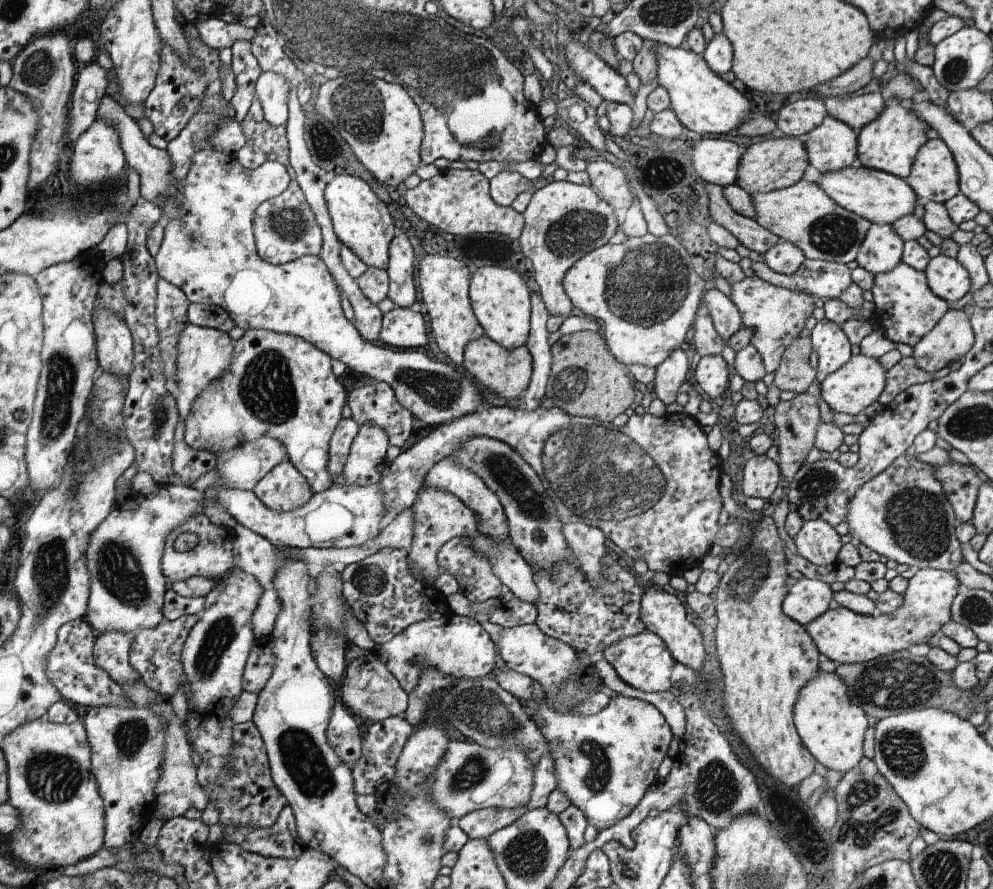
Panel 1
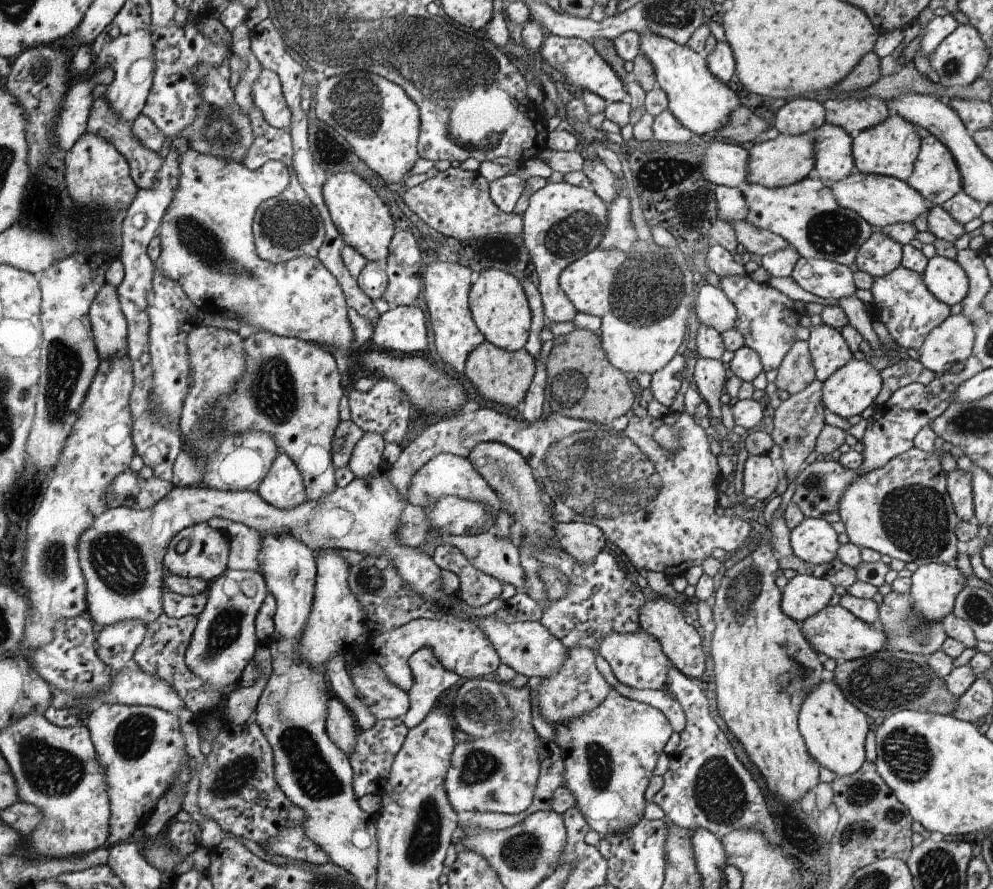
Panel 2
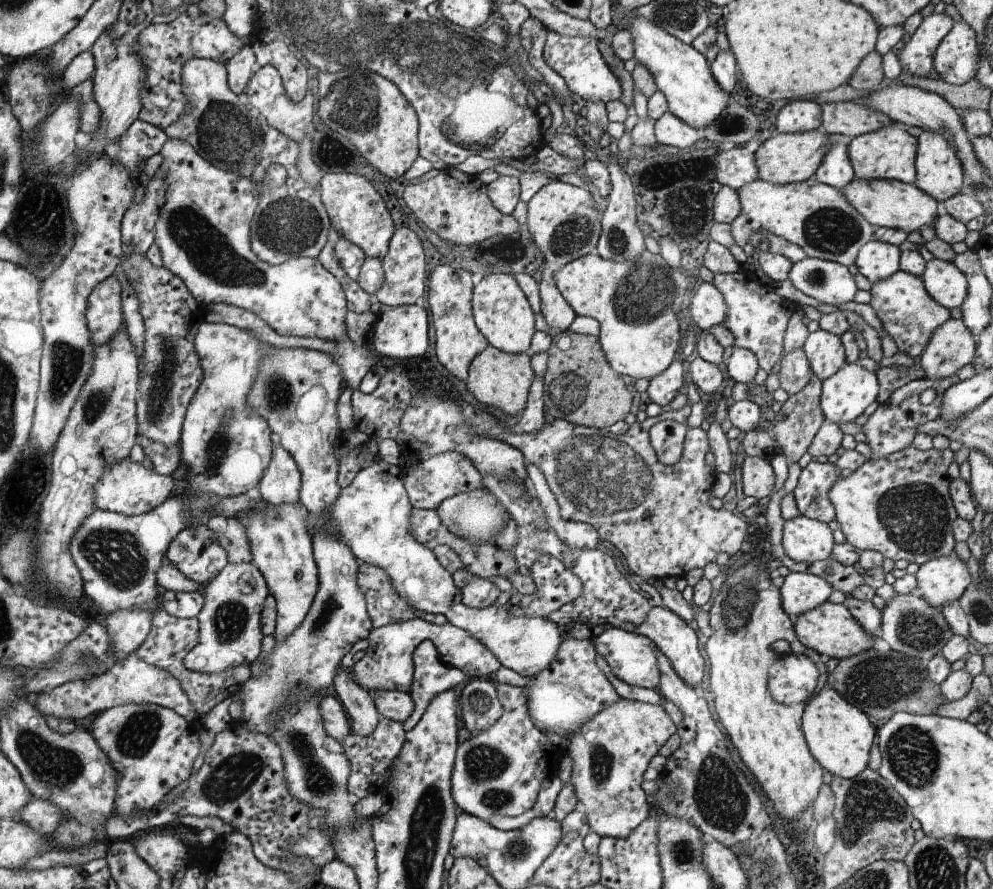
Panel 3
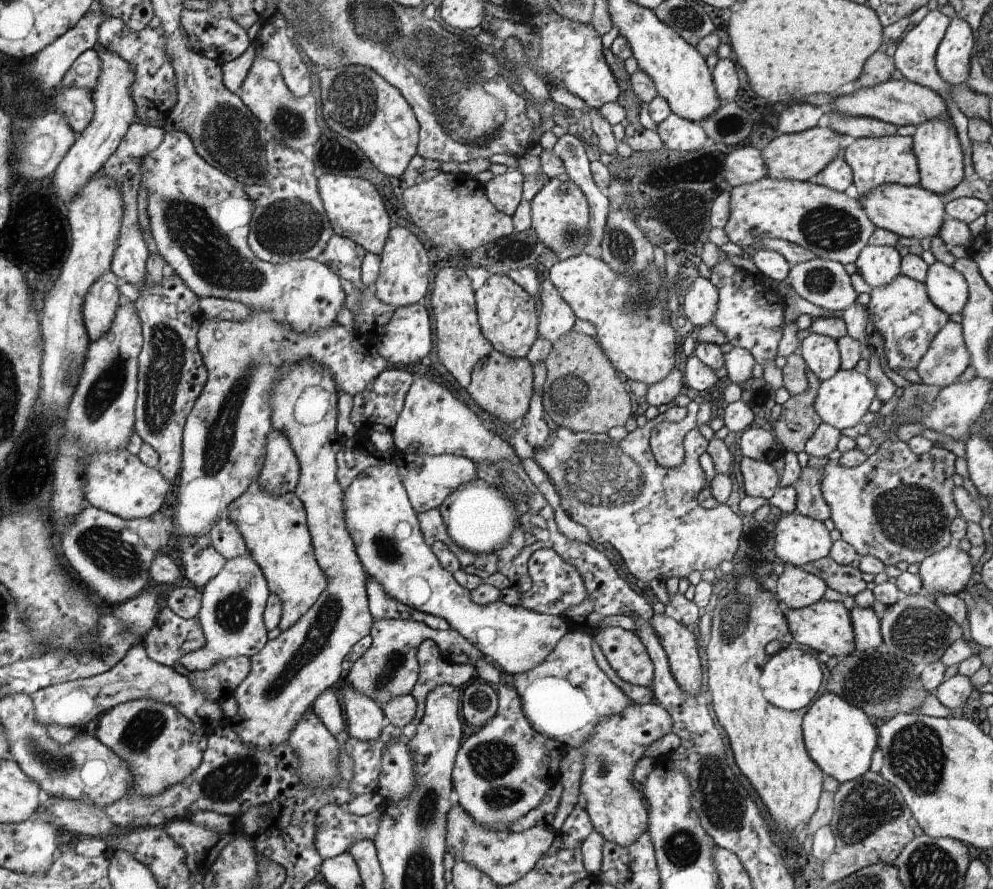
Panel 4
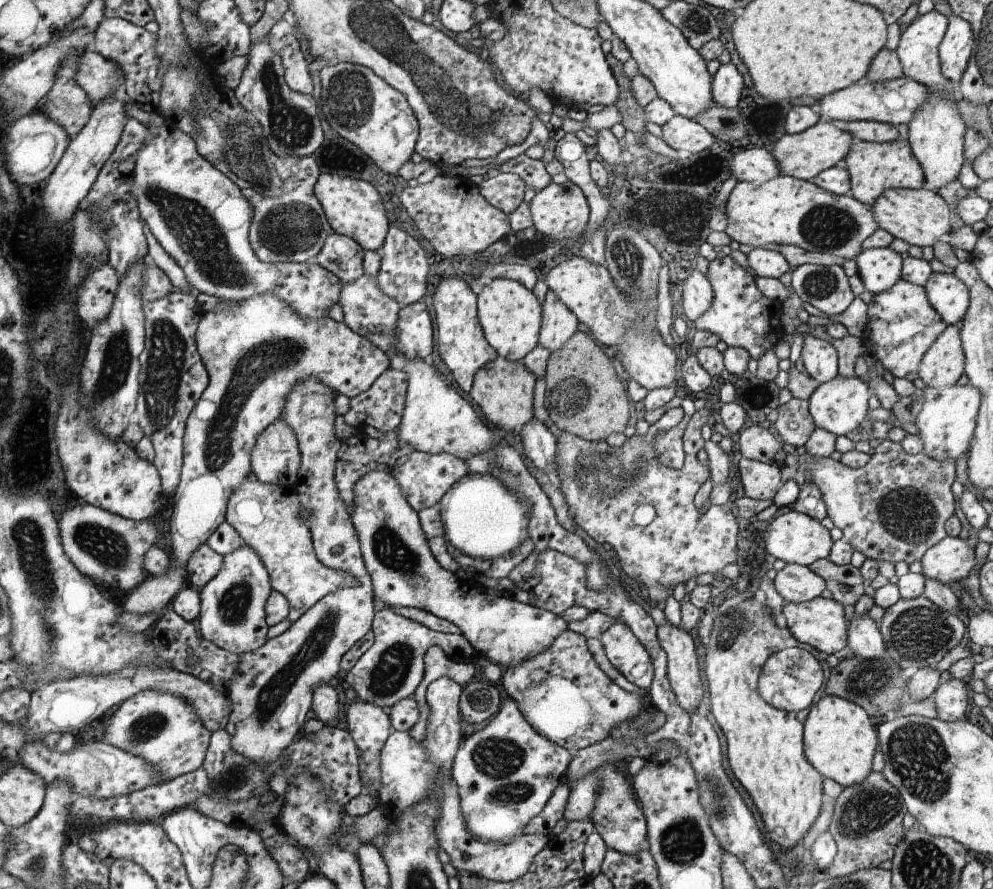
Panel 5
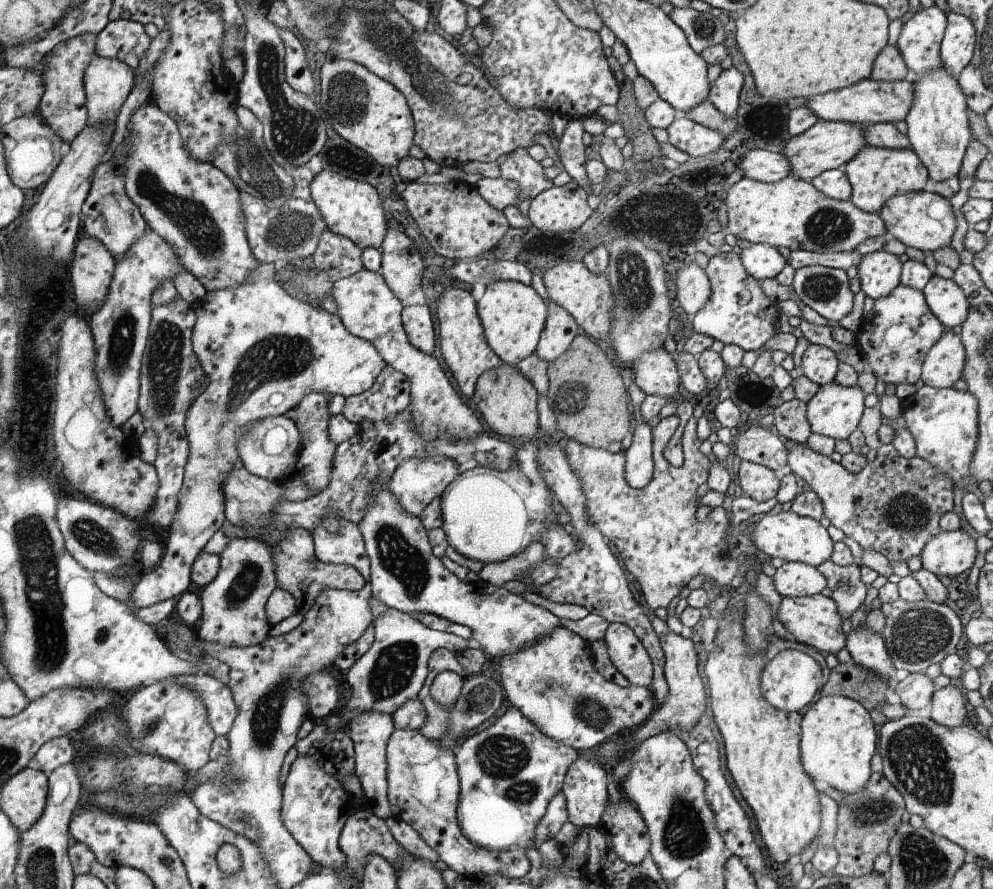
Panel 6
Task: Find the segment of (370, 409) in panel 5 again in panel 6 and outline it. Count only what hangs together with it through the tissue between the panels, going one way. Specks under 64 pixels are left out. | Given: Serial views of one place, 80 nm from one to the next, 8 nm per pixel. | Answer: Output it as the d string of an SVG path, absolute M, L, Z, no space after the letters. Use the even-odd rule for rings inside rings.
M388 365L371 389L345 398L341 414L358 426L366 419L379 422L406 410L411 402L410 396L408 378Z

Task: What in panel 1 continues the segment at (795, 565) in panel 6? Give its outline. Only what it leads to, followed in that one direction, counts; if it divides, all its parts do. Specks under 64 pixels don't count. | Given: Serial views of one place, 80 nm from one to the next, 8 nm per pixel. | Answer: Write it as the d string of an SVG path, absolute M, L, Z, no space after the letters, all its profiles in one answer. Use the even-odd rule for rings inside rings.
M802 577L784 597L784 614L806 626L828 610L833 594L829 584Z

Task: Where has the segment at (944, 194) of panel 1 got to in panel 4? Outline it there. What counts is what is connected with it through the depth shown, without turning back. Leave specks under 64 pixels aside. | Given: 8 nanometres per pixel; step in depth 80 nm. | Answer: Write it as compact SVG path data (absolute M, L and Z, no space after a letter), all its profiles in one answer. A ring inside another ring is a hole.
M930 119L917 126L913 135L913 151L919 168L919 186L937 195L944 195L966 178L962 147L952 122Z

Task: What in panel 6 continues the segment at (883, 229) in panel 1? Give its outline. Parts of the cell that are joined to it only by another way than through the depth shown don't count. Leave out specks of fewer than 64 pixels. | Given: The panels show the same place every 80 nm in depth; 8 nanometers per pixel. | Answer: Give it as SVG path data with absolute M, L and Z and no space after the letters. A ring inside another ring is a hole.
M883 249L862 256L857 266L861 291L874 301L886 298L900 284L902 266L899 256Z

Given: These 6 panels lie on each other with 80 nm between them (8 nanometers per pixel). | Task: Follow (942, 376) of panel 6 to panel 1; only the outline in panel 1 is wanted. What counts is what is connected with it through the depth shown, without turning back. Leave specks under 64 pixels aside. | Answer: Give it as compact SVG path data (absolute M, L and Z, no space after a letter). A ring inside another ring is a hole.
M948 309L936 326L914 346L912 358L931 375L950 366L972 348L975 334L968 316L962 309Z

